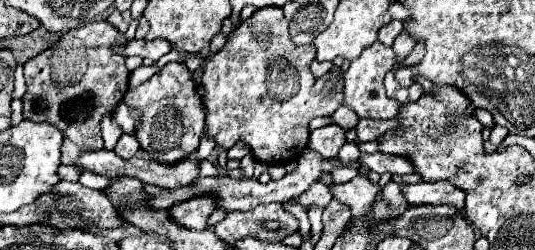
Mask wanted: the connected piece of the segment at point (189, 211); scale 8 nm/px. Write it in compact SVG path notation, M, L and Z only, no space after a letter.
M203 195L199 199L189 199L187 203L179 203L179 207L171 207L171 219L175 219L177 225L201 231L207 227L209 215L215 211L215 201L209 195Z

